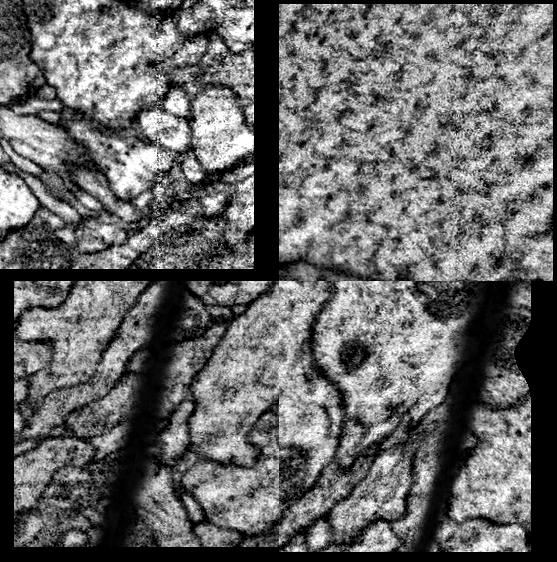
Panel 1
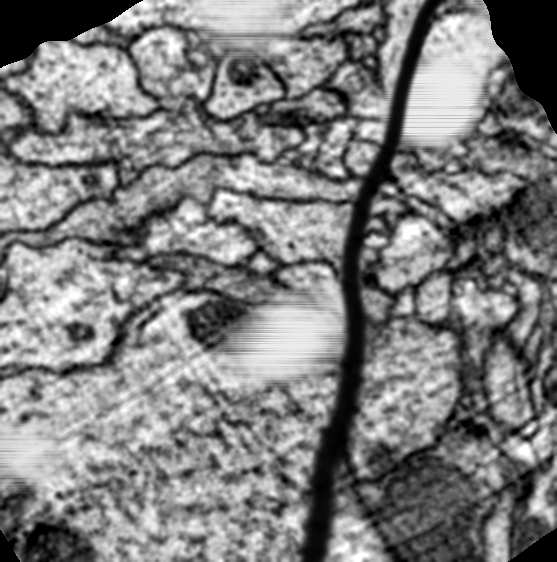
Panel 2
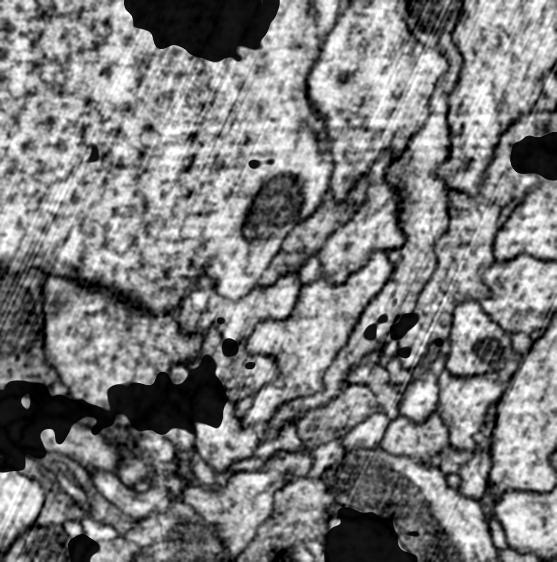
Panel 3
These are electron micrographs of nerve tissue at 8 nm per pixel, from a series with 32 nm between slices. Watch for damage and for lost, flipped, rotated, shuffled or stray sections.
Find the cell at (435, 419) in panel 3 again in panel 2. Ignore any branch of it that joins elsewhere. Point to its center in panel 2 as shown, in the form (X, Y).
(366, 98)

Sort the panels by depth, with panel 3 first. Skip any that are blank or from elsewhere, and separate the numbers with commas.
3, 2, 1

